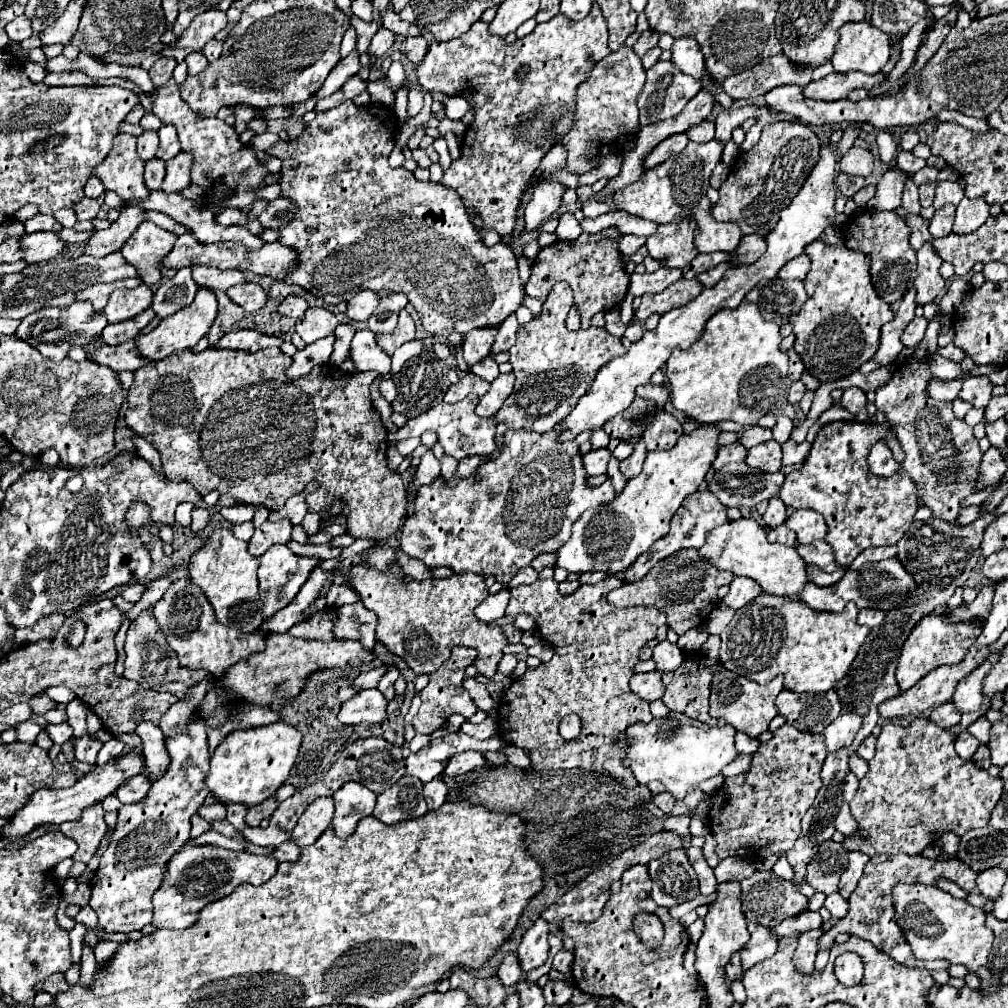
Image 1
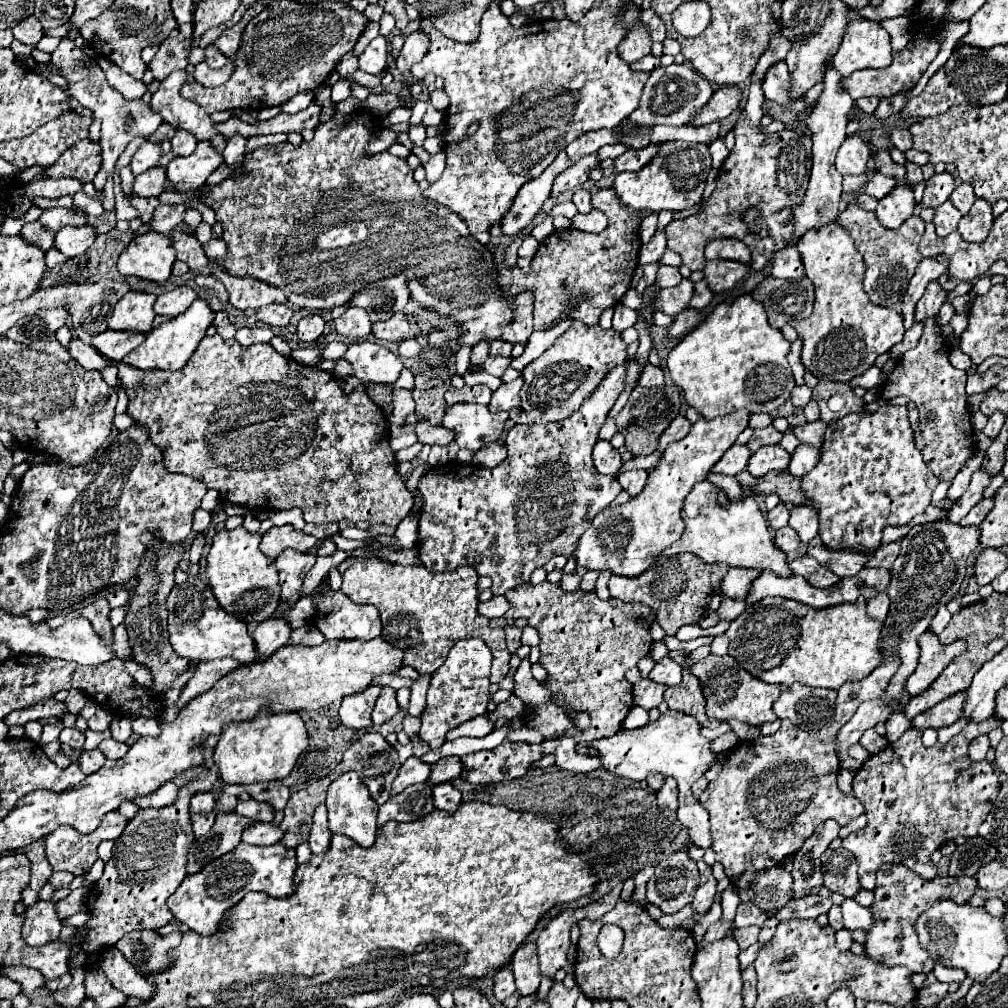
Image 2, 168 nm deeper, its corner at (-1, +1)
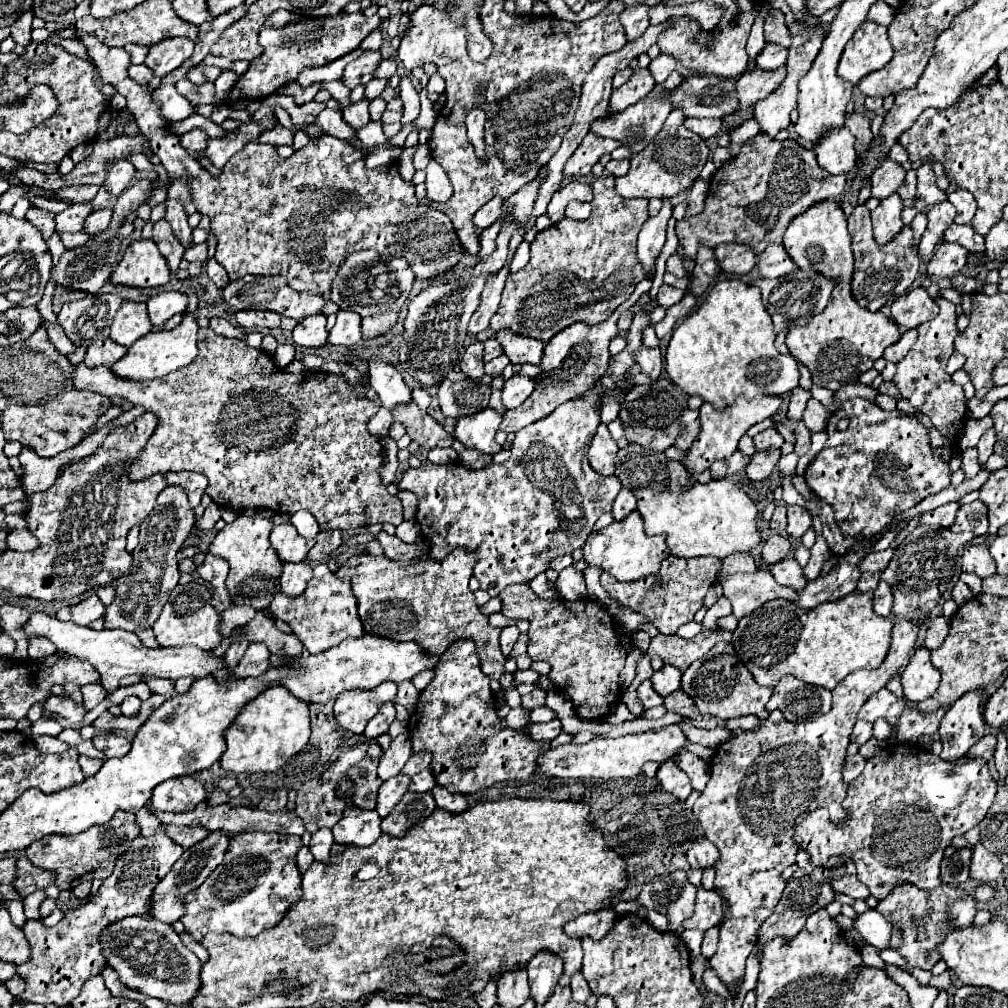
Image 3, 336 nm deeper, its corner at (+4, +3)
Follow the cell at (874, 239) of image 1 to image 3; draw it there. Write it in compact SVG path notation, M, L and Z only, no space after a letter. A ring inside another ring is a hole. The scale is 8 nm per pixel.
M855 206L855 212L847 216L849 234L853 238L853 256L855 256L855 272L853 272L853 296L863 308L877 312L885 302L893 296L903 296L913 284L919 272L919 254L913 246L913 230L911 226L903 226L903 230L887 244L877 244L873 238L871 214L865 206Z

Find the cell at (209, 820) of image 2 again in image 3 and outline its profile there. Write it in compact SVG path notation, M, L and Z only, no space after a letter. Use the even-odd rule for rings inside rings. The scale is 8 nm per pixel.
M167 826L167 836L179 842L183 848L193 846L195 842L203 840L207 834L209 830L203 826Z

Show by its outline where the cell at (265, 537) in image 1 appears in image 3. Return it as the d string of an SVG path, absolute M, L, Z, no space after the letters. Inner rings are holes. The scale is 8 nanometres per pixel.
M287 522L281 526L273 526L271 544L281 562L301 562L301 560L305 560L307 552L313 548L315 542L299 536L297 528Z

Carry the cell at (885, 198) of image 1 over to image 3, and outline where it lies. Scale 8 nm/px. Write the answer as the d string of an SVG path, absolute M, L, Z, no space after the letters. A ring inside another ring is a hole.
M891 194L889 198L883 198L879 206L871 212L873 234L879 244L889 242L903 228L901 212L903 212L903 200L899 194Z

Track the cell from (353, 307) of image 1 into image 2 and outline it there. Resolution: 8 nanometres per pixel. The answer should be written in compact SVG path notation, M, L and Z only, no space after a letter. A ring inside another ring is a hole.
M348 306L346 312L334 322L334 328L340 336L348 338L366 338L370 334L370 316L362 308Z

